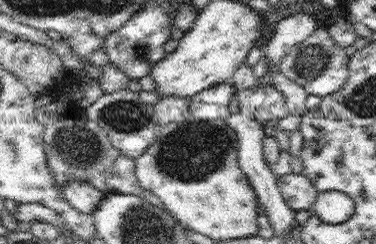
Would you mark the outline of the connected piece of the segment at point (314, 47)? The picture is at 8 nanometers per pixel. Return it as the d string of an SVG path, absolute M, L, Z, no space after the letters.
M319 28L307 41L291 50L281 64L287 77L302 85L310 94L324 98L326 95L341 91L350 80L351 56L347 48L339 45L330 28Z

